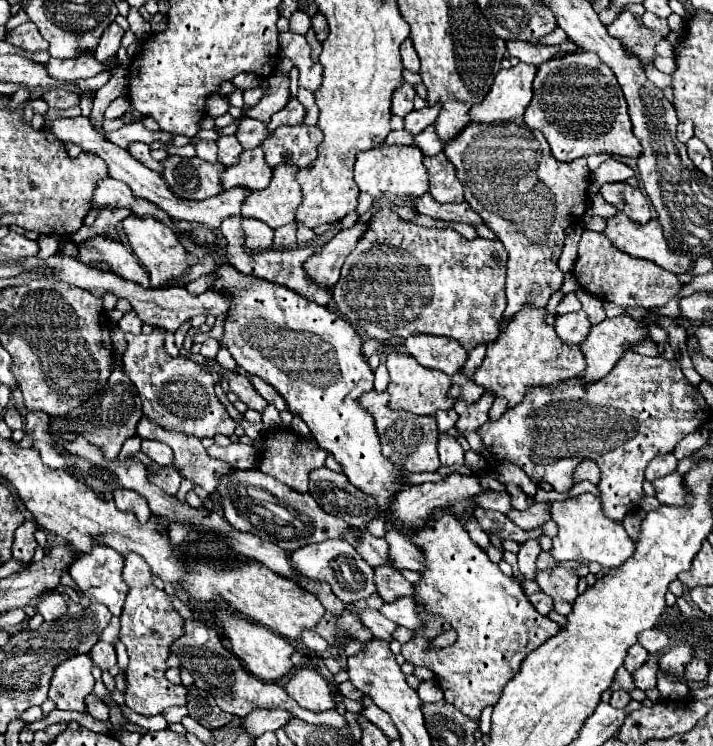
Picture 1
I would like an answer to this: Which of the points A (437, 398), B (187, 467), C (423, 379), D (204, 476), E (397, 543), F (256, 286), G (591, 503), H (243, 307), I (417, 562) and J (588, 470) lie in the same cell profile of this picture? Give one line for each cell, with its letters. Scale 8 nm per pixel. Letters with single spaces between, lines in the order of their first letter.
A C
B D
E I
F H
G
J

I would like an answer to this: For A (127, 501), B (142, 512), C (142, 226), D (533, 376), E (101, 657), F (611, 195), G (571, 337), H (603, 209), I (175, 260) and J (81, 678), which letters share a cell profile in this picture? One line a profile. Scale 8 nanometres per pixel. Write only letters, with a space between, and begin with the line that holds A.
A B
C I
D
E
F
G
H
J

